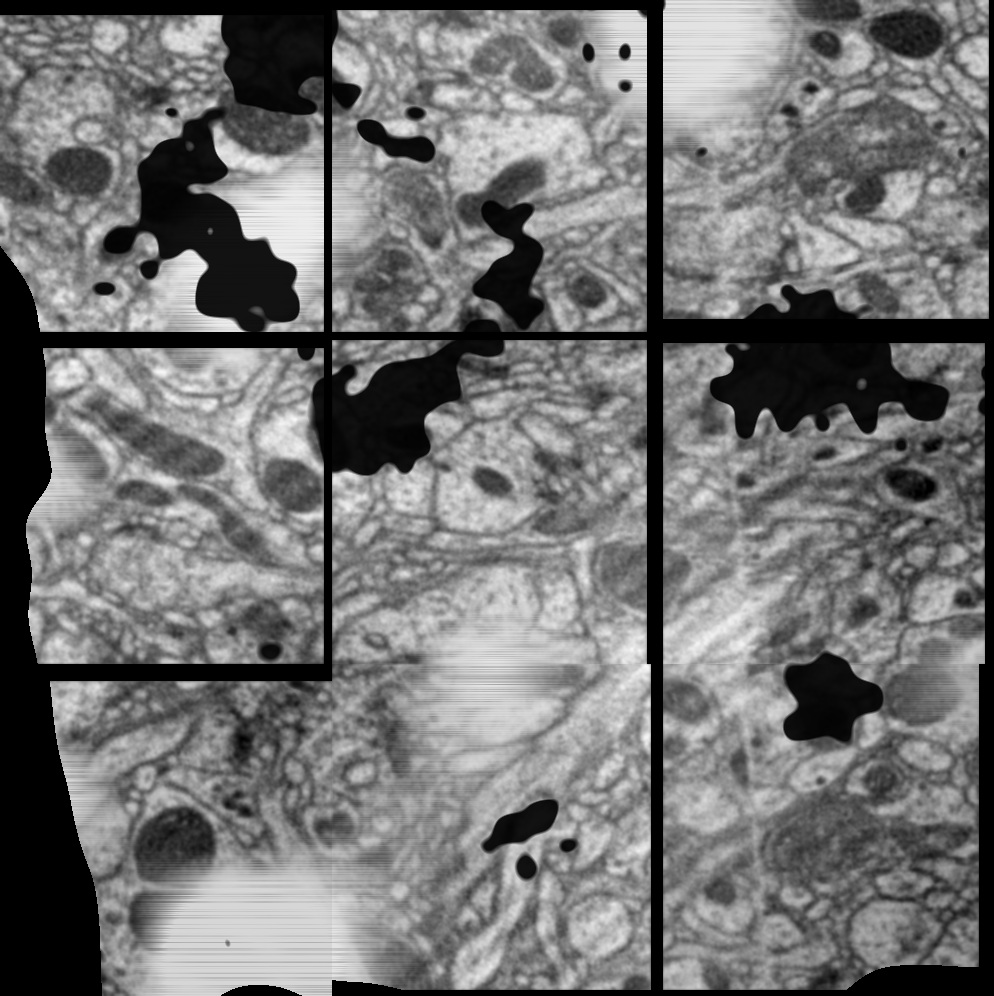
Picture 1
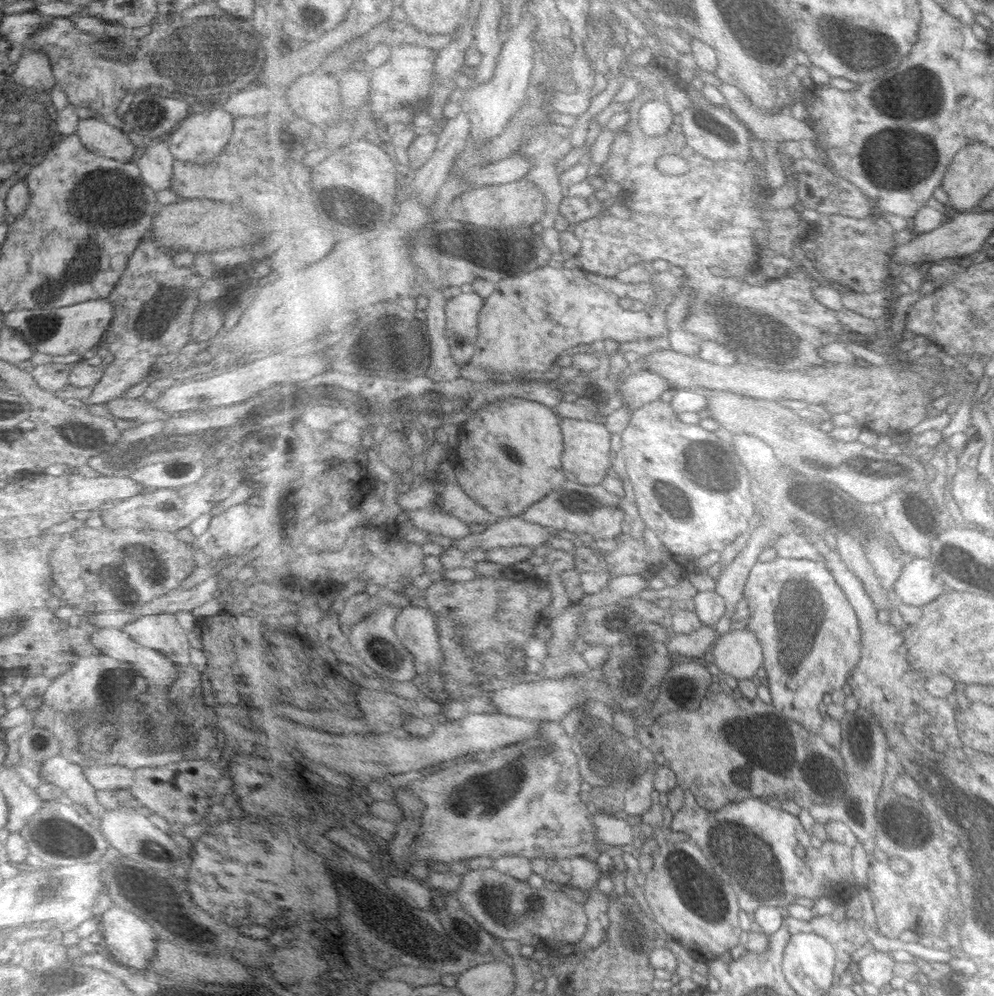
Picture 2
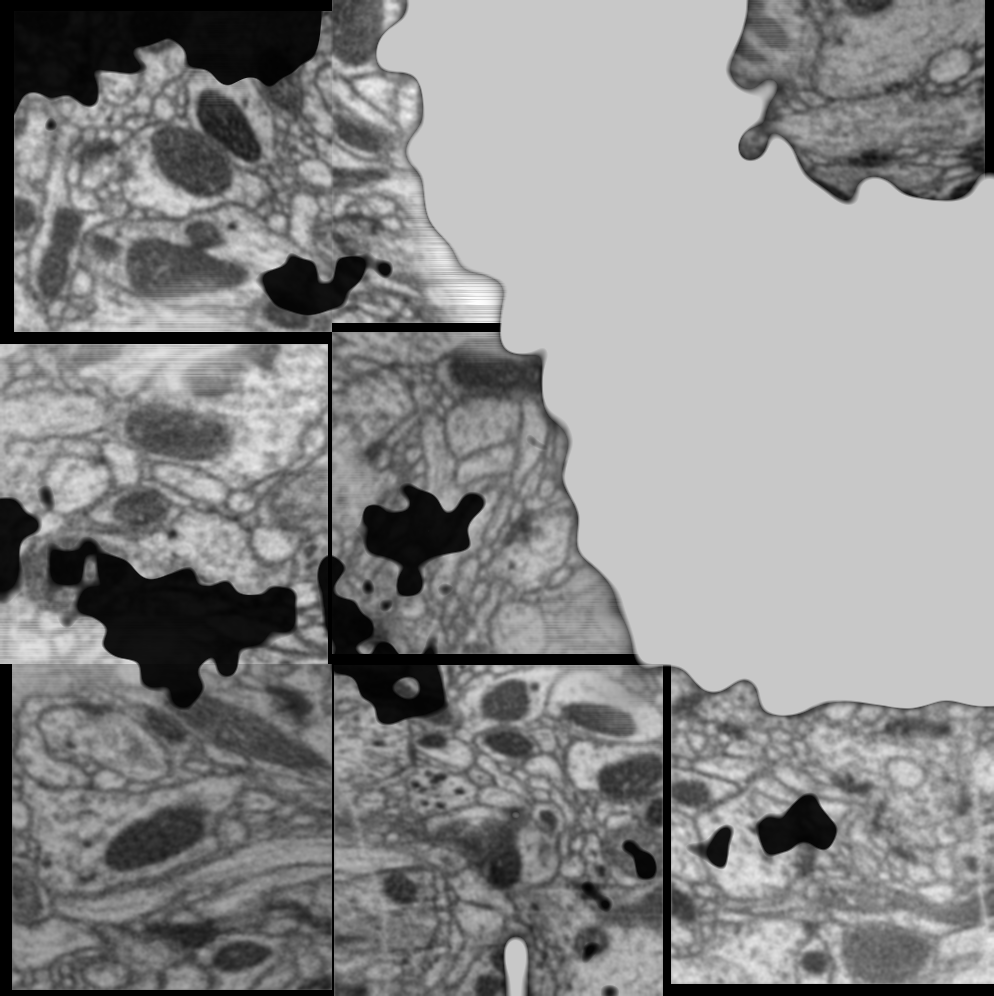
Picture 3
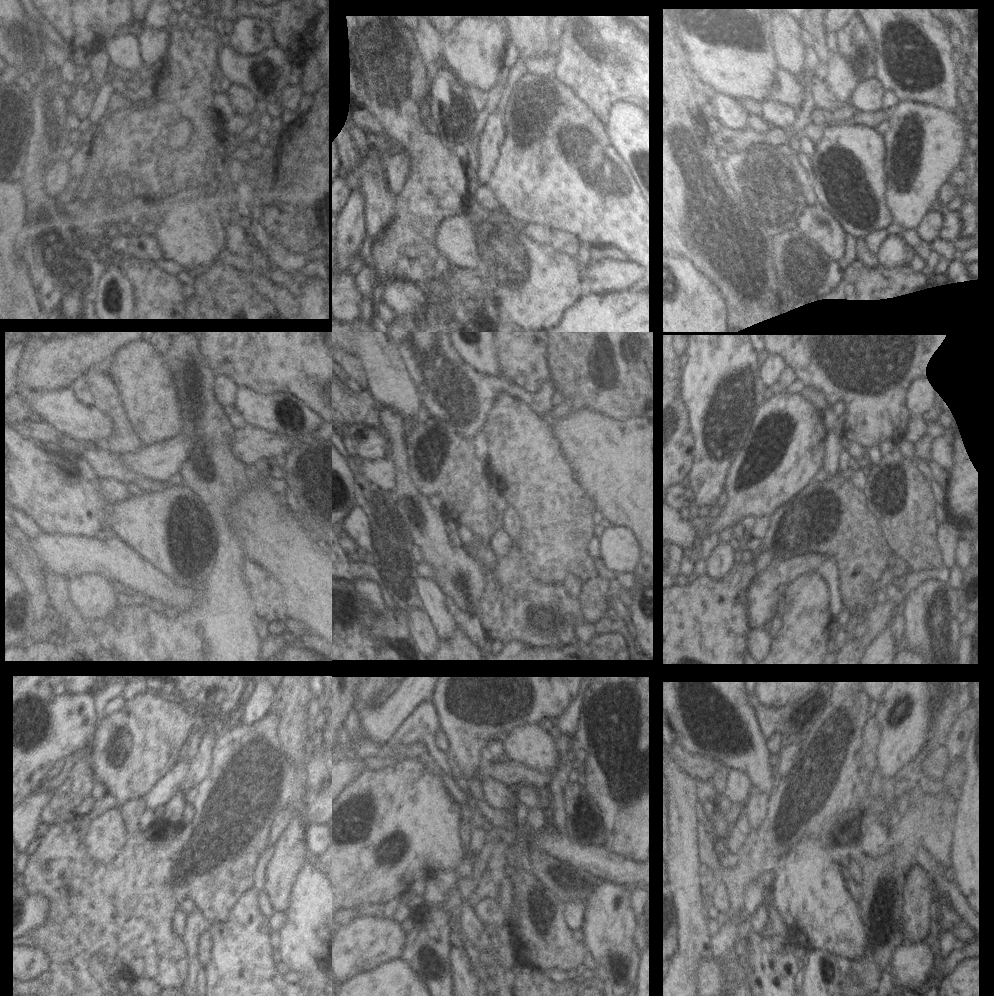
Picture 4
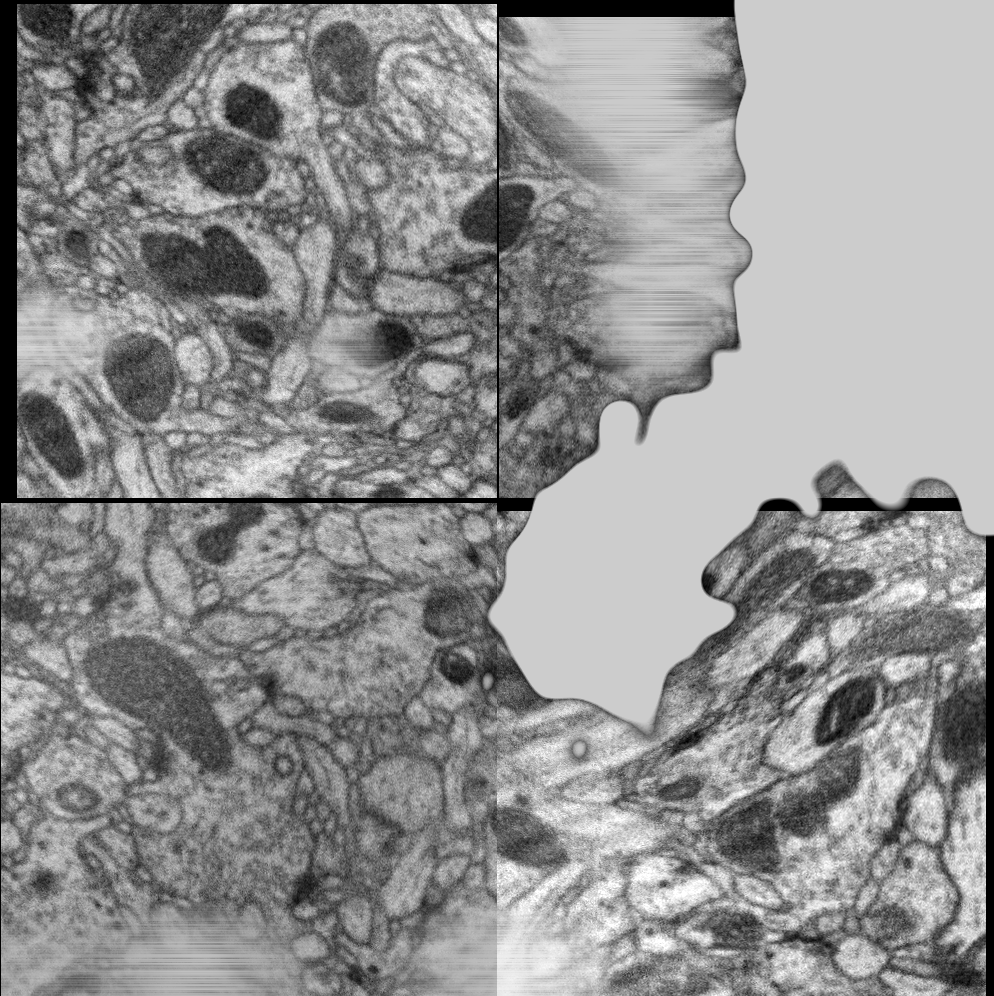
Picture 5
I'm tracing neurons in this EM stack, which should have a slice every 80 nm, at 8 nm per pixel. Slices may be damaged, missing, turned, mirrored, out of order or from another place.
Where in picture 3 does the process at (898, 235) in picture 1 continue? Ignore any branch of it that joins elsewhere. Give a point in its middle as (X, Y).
(472, 885)

